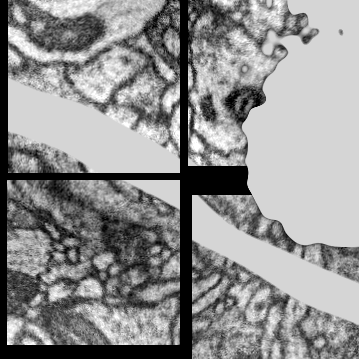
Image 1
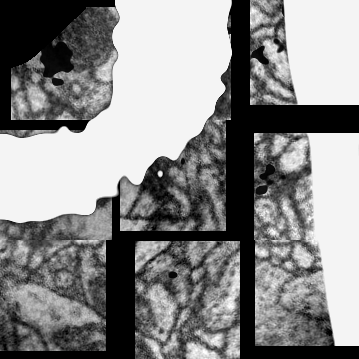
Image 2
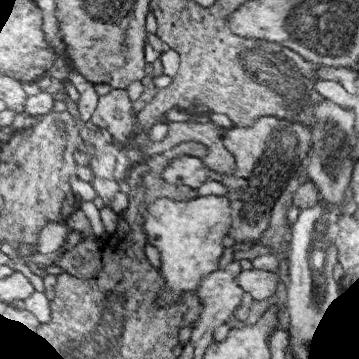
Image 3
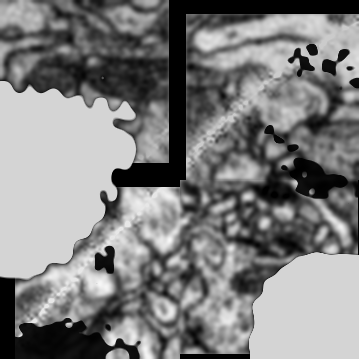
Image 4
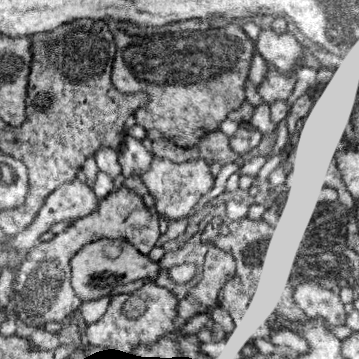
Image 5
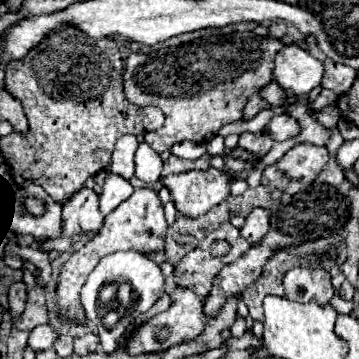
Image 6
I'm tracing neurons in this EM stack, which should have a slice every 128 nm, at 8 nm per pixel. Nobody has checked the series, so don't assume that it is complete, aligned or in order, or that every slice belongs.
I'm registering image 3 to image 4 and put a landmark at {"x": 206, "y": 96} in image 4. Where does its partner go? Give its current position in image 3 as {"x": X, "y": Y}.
{"x": 256, "y": 244}

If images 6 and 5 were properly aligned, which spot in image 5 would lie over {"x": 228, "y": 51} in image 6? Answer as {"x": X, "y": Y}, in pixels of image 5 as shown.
{"x": 219, "y": 38}

